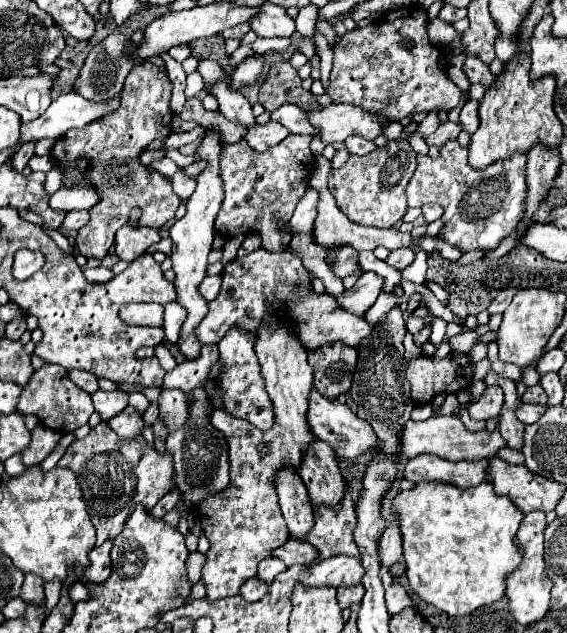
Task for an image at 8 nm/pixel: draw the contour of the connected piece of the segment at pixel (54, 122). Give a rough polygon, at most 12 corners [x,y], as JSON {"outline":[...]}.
{"outline":[[58,95],[34,121],[22,125],[20,143],[58,139],[120,105]]}

